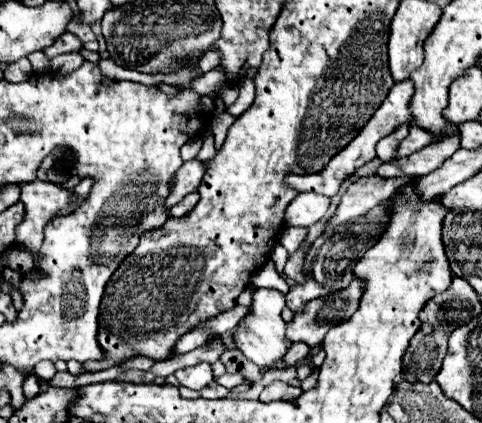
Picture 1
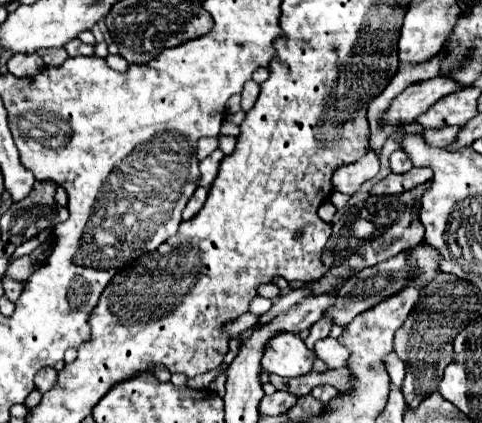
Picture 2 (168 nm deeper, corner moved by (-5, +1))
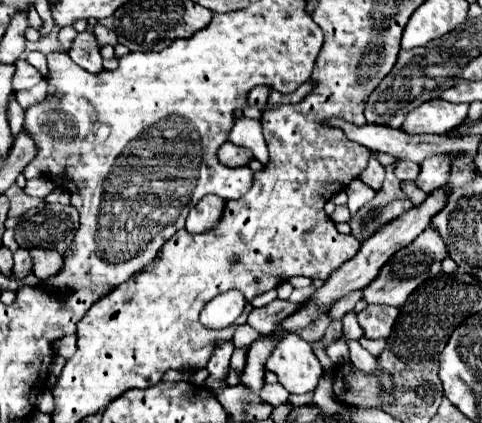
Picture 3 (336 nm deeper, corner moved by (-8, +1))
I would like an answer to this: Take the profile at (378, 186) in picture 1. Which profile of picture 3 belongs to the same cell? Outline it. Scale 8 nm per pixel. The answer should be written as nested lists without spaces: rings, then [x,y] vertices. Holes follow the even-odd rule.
[[[436,155],[436,159],[424,159],[416,185],[424,193],[432,193],[434,189],[438,189],[440,185],[444,185],[448,181],[450,167],[452,167],[452,159],[444,159],[444,155],[442,157]]]

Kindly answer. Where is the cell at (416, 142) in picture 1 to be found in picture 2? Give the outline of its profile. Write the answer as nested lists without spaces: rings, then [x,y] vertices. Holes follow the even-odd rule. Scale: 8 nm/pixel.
[[[441,127],[441,129],[425,129],[421,135],[425,143],[431,147],[447,147],[459,133],[459,127]]]

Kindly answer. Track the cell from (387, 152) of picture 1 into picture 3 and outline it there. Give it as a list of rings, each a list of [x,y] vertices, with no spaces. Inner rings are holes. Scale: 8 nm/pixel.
[[[400,161],[400,163],[394,167],[394,173],[396,173],[396,177],[398,177],[400,181],[406,181],[406,179],[414,181],[414,179],[418,177],[418,173],[420,173],[420,165],[418,165],[418,163],[412,163],[412,161]]]

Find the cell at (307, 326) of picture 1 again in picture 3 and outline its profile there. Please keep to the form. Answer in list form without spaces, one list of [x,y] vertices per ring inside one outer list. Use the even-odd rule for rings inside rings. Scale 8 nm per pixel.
[[[428,227],[424,233],[420,233],[408,247],[400,249],[380,271],[380,275],[364,287],[364,299],[368,303],[382,303],[382,305],[394,305],[400,307],[406,303],[408,295],[420,287],[424,281],[436,277],[440,273],[442,261],[448,257],[448,249],[444,247],[444,241],[440,233],[434,227]]]

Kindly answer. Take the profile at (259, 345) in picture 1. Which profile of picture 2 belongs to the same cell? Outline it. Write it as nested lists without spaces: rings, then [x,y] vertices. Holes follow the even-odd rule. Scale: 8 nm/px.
[[[277,333],[265,345],[261,365],[263,369],[281,377],[299,377],[311,371],[315,353],[305,347],[297,333]]]

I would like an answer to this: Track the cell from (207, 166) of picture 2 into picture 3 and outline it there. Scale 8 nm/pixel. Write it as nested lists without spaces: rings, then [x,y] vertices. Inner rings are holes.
[[[224,143],[218,151],[218,157],[224,165],[228,167],[240,167],[240,165],[248,165],[248,161],[252,161],[252,151],[248,149],[242,149],[240,145],[234,145],[234,143]]]

